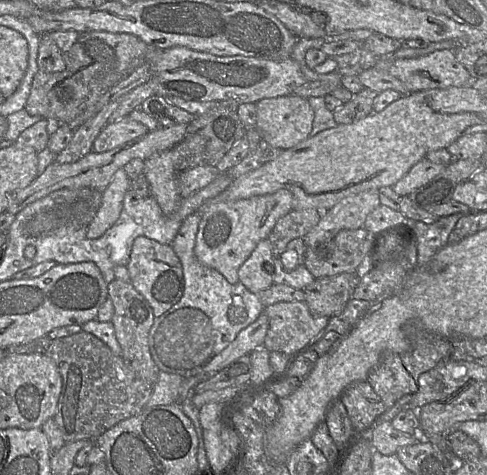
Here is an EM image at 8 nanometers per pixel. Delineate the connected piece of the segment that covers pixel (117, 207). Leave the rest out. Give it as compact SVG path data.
M124 168L118 169L103 192L100 208L87 228L87 237L97 239L103 236L119 219L123 200L130 188L130 179Z

